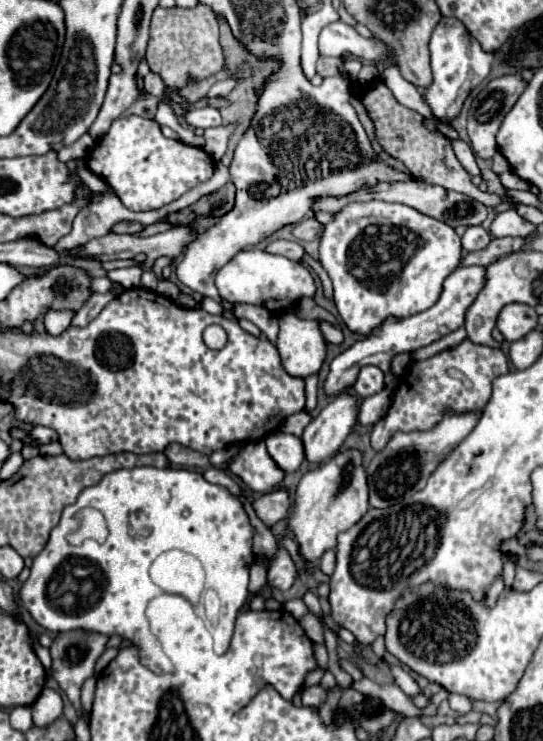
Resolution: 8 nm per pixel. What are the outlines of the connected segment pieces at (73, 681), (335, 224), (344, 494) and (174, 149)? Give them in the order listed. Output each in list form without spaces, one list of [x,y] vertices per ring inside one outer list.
[[[83,630],[77,632],[67,632],[67,634],[59,634],[53,644],[51,644],[51,656],[53,656],[53,668],[51,668],[51,676],[59,682],[61,690],[67,694],[67,698],[71,700],[73,708],[77,710],[79,716],[83,716],[83,708],[79,702],[79,690],[81,684],[93,676],[93,666],[95,660],[103,654],[107,644],[107,636],[103,634],[83,634]]]
[[[355,202],[323,228],[319,262],[333,282],[333,300],[345,326],[371,336],[389,316],[403,320],[439,300],[445,278],[461,266],[461,238],[445,222],[405,204]]]
[[[347,448],[343,452],[337,452],[319,468],[309,470],[301,478],[295,494],[295,510],[289,520],[289,528],[293,530],[305,560],[317,562],[325,550],[335,548],[337,534],[359,522],[359,518],[367,510],[369,486],[363,468],[363,452],[357,448]]]
[[[127,116],[127,118],[117,118],[111,124],[111,130],[96,143],[91,154],[87,156],[87,168],[93,174],[107,180],[107,184],[113,186],[127,208],[138,212],[161,208],[161,206],[177,200],[179,196],[183,196],[187,190],[195,188],[197,184],[207,182],[213,176],[215,162],[203,148],[183,144],[181,140],[165,138],[157,120],[149,120],[149,118],[141,118],[141,116]]]

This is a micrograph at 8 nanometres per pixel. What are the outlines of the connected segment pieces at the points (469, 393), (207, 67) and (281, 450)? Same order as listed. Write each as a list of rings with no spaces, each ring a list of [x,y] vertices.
[[[465,338],[455,348],[447,348],[427,360],[415,360],[405,374],[407,390],[395,390],[387,414],[373,424],[373,450],[383,450],[395,432],[433,430],[449,410],[457,414],[483,410],[483,406],[491,398],[491,380],[507,372],[509,362],[501,350],[483,344],[473,344],[469,338]]]
[[[207,6],[195,8],[157,8],[151,18],[151,32],[147,44],[147,64],[151,72],[159,74],[165,86],[193,86],[205,78],[215,76],[223,66],[219,46],[219,22]]]
[[[277,432],[277,434],[271,434],[267,440],[267,452],[269,456],[275,460],[275,464],[285,472],[285,474],[291,474],[295,472],[305,454],[303,454],[303,444],[301,444],[301,438],[293,436],[293,434],[285,434],[285,432]]]

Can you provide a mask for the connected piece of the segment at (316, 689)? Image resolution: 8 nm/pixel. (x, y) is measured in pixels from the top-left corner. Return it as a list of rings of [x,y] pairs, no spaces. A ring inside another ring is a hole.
[[[315,685],[308,687],[303,691],[302,704],[303,706],[319,710],[326,698],[327,690],[320,685]]]

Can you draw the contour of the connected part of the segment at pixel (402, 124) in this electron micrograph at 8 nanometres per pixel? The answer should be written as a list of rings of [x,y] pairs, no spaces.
[[[379,80],[375,86],[369,86],[365,90],[355,90],[355,92],[361,92],[359,98],[361,98],[369,118],[375,124],[377,142],[381,144],[381,148],[389,156],[393,156],[405,164],[411,178],[427,182],[427,184],[437,184],[445,190],[467,194],[469,198],[479,200],[485,206],[497,206],[499,204],[497,196],[493,196],[489,192],[481,192],[477,186],[473,186],[469,172],[461,166],[461,162],[457,160],[457,156],[453,152],[451,140],[437,130],[429,130],[425,124],[425,118],[421,114],[399,104],[383,80]]]

